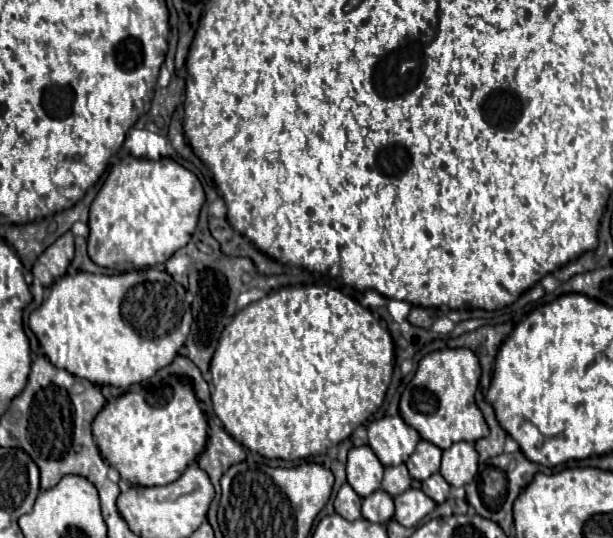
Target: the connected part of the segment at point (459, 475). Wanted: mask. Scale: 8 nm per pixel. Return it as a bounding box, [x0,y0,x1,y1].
[440,442,478,486]

